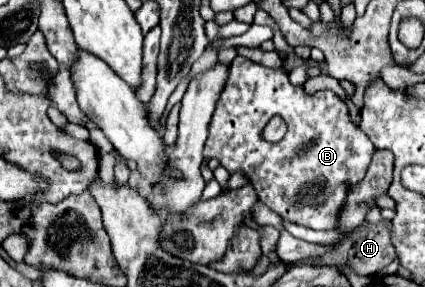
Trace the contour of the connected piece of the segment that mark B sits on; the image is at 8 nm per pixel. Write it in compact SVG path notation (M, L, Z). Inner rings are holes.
M236 56L230 66L230 78L210 122L204 158L220 160L230 174L240 170L256 188L258 200L272 208L280 218L312 230L332 230L336 228L336 218L348 186L360 182L368 170L372 160L372 142L360 128L352 124L346 104L332 90L320 90L314 96L308 96L302 86L290 84L284 68L266 68L262 64L244 60L244 56ZM276 114L284 118L288 132L280 142L270 144L260 136L260 132Z

